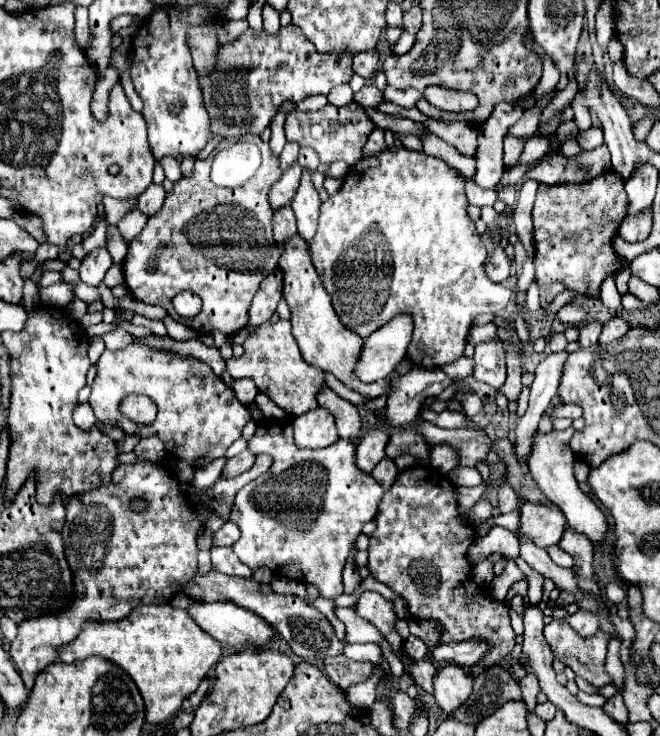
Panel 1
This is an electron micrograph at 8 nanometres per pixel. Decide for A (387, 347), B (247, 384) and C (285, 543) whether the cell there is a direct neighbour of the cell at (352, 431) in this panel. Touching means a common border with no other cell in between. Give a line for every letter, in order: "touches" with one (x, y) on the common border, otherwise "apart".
A: apart
B: apart
C: touches (347, 439)

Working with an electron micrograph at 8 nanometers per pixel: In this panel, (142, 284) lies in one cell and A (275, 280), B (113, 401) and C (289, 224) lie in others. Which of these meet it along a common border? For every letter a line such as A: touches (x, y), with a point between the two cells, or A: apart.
A: touches (256, 292)
B: apart
C: touches (272, 232)

